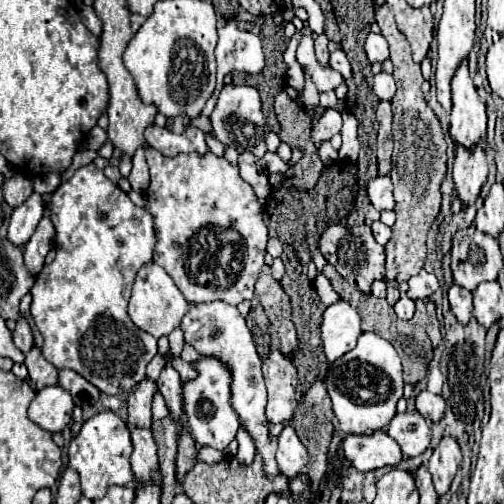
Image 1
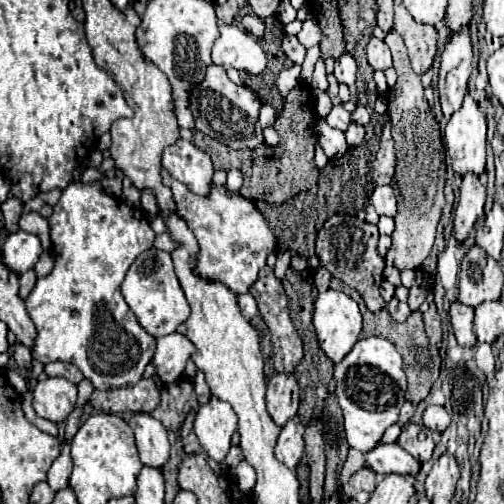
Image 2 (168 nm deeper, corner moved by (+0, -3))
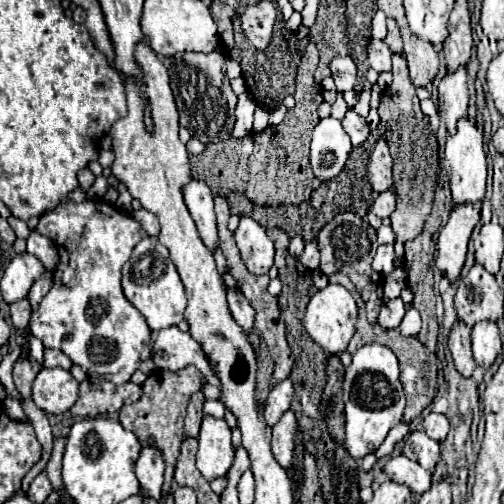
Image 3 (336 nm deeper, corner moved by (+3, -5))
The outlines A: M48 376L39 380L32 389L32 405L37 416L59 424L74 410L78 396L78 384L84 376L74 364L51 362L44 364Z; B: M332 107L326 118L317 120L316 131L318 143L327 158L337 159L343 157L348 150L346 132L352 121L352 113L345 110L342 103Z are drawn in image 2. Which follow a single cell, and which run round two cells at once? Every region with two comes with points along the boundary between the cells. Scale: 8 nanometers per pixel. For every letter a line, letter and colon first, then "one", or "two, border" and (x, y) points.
A: two, border (48, 378), (65, 377), (77, 385)
B: two, border (324, 119), (331, 127), (340, 129), (345, 133)

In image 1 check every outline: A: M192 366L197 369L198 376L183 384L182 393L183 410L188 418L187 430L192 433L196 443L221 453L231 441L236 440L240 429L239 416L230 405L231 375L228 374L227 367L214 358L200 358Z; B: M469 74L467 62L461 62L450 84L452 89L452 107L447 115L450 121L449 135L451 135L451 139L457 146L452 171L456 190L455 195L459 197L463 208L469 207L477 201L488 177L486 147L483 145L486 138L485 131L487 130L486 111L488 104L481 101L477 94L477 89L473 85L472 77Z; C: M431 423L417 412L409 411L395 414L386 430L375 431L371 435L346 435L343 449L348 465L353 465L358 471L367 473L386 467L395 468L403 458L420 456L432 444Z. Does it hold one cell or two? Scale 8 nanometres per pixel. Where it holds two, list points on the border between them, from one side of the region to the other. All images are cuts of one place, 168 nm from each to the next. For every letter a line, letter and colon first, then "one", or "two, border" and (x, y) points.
A: one
B: two, border (482, 144), (480, 143), (472, 149), (457, 146)
C: two, border (386, 430), (396, 442), (404, 457)

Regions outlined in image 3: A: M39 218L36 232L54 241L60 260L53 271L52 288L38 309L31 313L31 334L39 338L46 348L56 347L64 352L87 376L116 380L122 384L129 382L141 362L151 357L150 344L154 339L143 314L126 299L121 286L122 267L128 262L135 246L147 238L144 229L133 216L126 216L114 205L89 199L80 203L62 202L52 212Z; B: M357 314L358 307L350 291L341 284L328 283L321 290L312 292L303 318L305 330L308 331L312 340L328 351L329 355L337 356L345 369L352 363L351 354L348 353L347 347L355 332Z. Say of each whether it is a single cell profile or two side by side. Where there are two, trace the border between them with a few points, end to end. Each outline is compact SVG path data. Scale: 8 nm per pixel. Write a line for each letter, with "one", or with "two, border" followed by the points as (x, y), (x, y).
A: one
B: one

